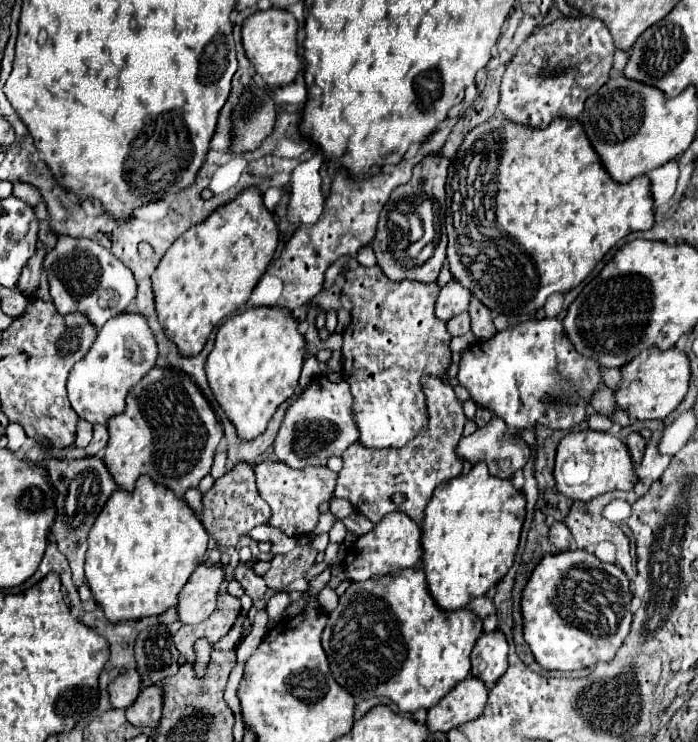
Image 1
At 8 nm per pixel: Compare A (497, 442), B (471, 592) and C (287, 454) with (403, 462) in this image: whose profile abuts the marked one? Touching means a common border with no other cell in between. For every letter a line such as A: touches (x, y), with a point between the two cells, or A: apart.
A: touches (456, 450)
B: touches (432, 495)
C: touches (348, 447)

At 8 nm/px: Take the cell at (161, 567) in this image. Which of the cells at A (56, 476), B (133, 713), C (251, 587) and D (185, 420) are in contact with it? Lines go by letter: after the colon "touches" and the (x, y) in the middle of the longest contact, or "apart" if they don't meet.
A: touches (91, 528)
B: apart
C: apart
D: touches (154, 482)

